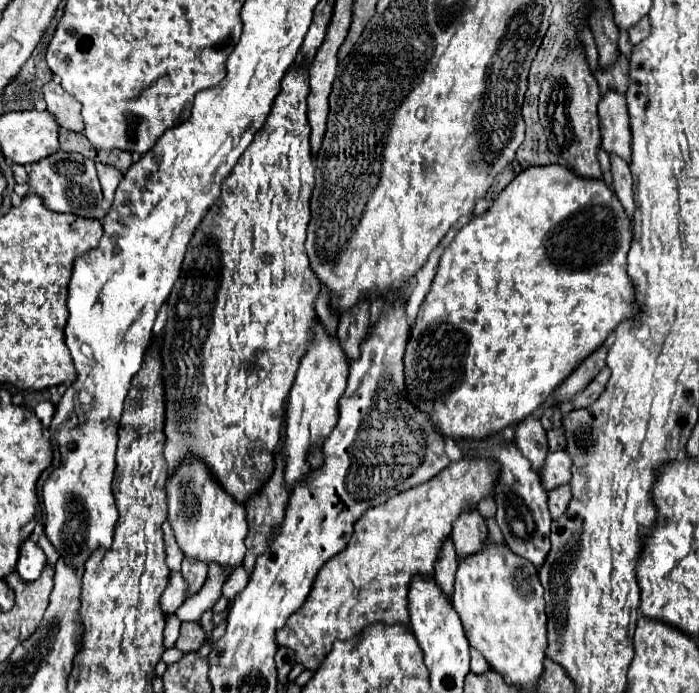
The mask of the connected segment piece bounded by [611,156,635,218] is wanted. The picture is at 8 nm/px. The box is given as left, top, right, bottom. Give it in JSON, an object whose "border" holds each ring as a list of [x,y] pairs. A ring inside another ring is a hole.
{"border":[[[611,156],[611,172],[613,172],[613,190],[619,196],[619,202],[625,208],[625,214],[631,218],[631,214],[635,212],[635,200],[633,200],[633,190],[631,190],[633,180],[631,180],[629,166],[617,156]]]}

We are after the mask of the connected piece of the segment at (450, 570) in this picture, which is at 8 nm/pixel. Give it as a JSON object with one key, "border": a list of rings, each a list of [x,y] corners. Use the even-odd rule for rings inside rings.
{"border":[[[449,538],[443,544],[437,564],[435,564],[435,582],[447,598],[451,598],[451,594],[455,590],[455,572],[457,572],[457,556],[455,556],[455,548]]]}

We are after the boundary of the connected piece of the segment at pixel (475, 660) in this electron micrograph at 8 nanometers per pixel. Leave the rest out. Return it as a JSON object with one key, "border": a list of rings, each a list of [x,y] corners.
{"border":[[[471,648],[471,674],[481,676],[481,674],[485,674],[487,670],[489,670],[489,666],[487,666],[485,658],[483,658],[475,648]]]}

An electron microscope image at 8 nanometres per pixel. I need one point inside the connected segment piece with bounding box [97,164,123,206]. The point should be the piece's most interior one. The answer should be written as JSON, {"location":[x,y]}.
{"location":[110,177]}

